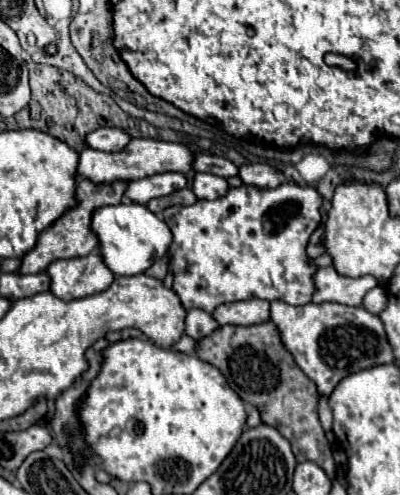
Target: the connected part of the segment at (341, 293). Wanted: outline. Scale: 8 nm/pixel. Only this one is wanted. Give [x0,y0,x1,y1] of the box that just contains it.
[313,266,377,306]

